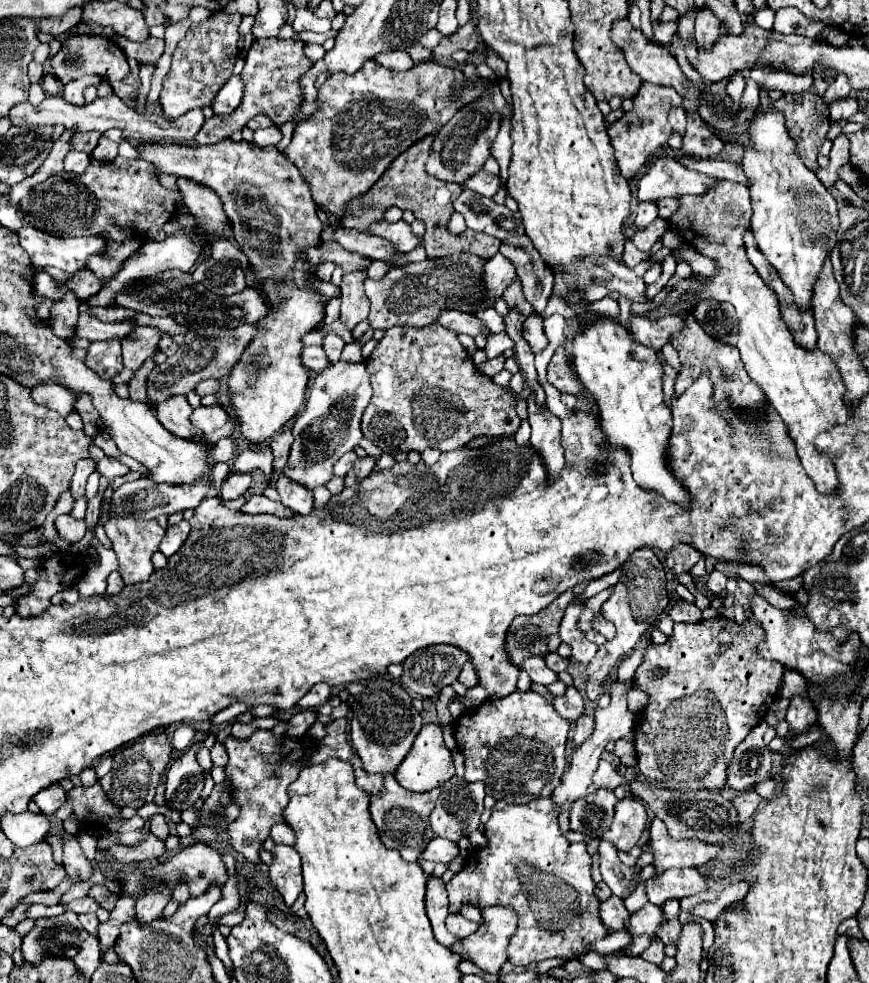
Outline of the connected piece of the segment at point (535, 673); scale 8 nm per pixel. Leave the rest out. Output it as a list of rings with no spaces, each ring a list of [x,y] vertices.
[[[527,658],[527,662],[523,662],[523,670],[527,670],[527,674],[535,684],[549,686],[551,682],[557,680],[557,674],[547,668],[543,658]]]

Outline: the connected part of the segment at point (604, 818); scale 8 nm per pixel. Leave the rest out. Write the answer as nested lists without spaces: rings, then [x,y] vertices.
[[[597,790],[595,794],[587,794],[585,798],[577,800],[573,806],[571,806],[571,830],[577,830],[589,838],[597,838],[601,836],[609,826],[611,826],[611,820],[613,820],[613,808],[617,804],[617,798],[611,790]]]

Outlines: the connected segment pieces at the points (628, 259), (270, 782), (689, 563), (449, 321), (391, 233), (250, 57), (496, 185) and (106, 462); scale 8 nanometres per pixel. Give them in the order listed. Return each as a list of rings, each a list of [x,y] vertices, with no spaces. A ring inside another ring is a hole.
[[[630,240],[626,241],[622,260],[629,268],[634,268],[639,262],[648,259],[649,256],[649,253],[637,250]]]
[[[339,718],[327,726],[327,736],[321,740],[309,740],[305,738],[289,738],[287,734],[273,734],[271,730],[255,730],[249,738],[225,738],[225,748],[229,754],[229,764],[225,766],[225,780],[217,784],[211,792],[211,796],[205,800],[199,822],[207,824],[219,810],[221,810],[221,794],[229,792],[229,798],[233,804],[241,808],[239,818],[229,826],[229,846],[249,864],[263,864],[259,858],[259,850],[263,848],[265,838],[269,836],[269,830],[273,824],[283,822],[283,810],[289,802],[287,788],[289,784],[299,776],[299,770],[305,766],[321,764],[327,758],[339,758],[353,764],[357,786],[369,794],[381,794],[383,792],[383,776],[367,774],[359,762],[359,756],[349,746],[347,740],[347,718]]]
[[[675,546],[671,552],[667,552],[667,566],[675,574],[683,574],[683,572],[689,572],[697,564],[699,558],[701,558],[701,554],[695,548]]]
[[[447,310],[439,316],[437,320],[441,326],[449,328],[449,330],[455,330],[457,334],[467,334],[467,336],[477,336],[477,334],[485,334],[485,336],[491,336],[489,328],[485,326],[483,320],[479,320],[475,314],[465,314],[465,312],[459,312],[459,310]]]
[[[387,220],[373,222],[373,224],[369,226],[367,234],[389,240],[399,252],[409,252],[409,250],[413,250],[417,244],[421,244],[421,240],[411,232],[409,224],[405,224],[403,220],[399,220],[399,222],[395,222],[395,224],[389,224]]]
[[[261,38],[261,40],[255,40],[253,46],[249,48],[247,56],[245,56],[245,68],[241,72],[245,90],[243,90],[243,102],[239,104],[239,110],[235,110],[235,114],[229,114],[227,118],[213,116],[213,118],[205,120],[203,128],[195,136],[195,142],[197,144],[217,144],[223,138],[231,136],[235,130],[241,130],[247,124],[247,120],[255,118],[257,114],[269,116],[275,126],[285,124],[287,120],[291,120],[291,114],[295,114],[295,110],[299,110],[299,102],[303,100],[303,90],[299,90],[299,78],[303,78],[303,74],[307,74],[307,70],[311,66],[313,66],[313,62],[305,56],[305,44],[301,40],[277,40],[277,38]]]
[[[481,170],[479,174],[475,174],[475,178],[469,178],[469,182],[465,182],[465,186],[471,188],[473,192],[479,192],[481,196],[493,198],[503,184],[501,184],[501,176],[493,176],[493,174],[487,174],[485,170]]]
[[[95,444],[91,446],[91,458],[93,458],[95,464],[97,464],[97,472],[99,472],[101,476],[105,476],[107,480],[113,480],[113,478],[117,478],[117,476],[125,476],[125,474],[131,472],[131,470],[129,470],[125,464],[121,464],[119,460],[107,458],[107,456],[103,454],[103,450],[99,450]]]

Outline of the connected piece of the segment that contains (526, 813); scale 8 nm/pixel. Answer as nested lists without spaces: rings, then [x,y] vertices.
[[[551,798],[531,800],[523,806],[497,802],[489,822],[485,824],[485,836],[489,844],[481,850],[473,850],[467,866],[447,884],[449,914],[459,914],[461,906],[465,904],[477,908],[505,906],[517,912],[517,932],[511,936],[507,946],[507,960],[513,966],[525,966],[529,962],[547,958],[579,958],[587,944],[609,936],[607,926],[599,922],[599,898],[593,894],[595,882],[591,878],[591,854],[587,852],[585,842],[569,842],[563,836],[557,816],[559,812],[555,810]]]

